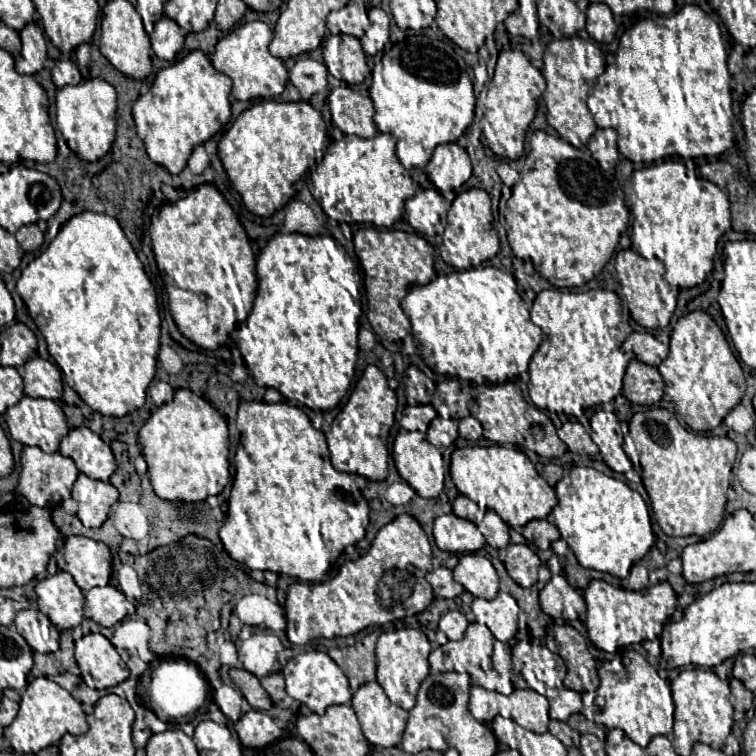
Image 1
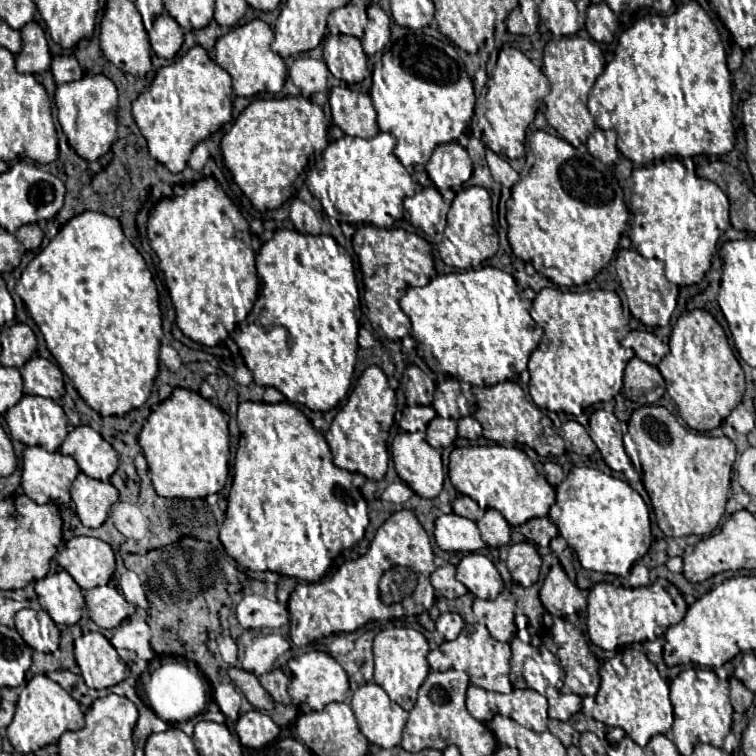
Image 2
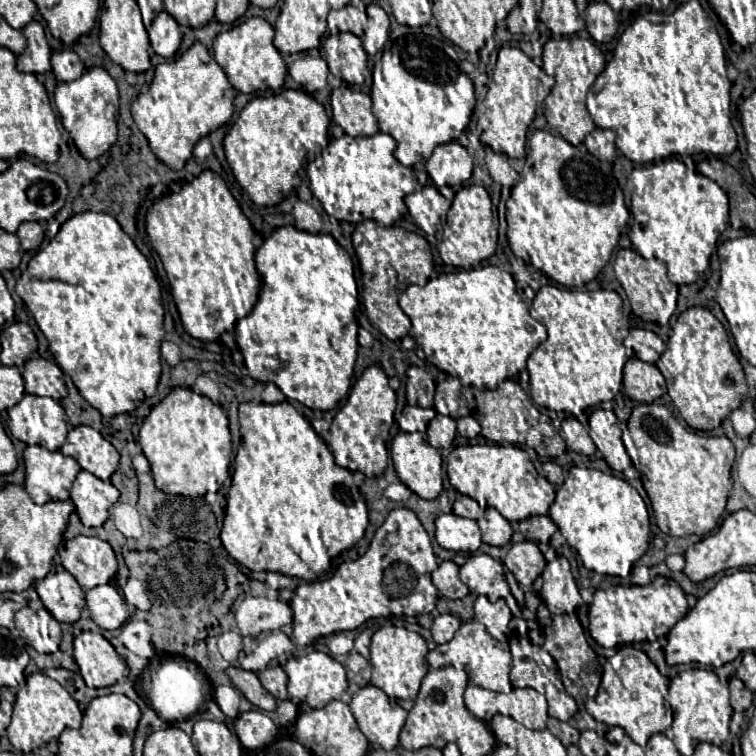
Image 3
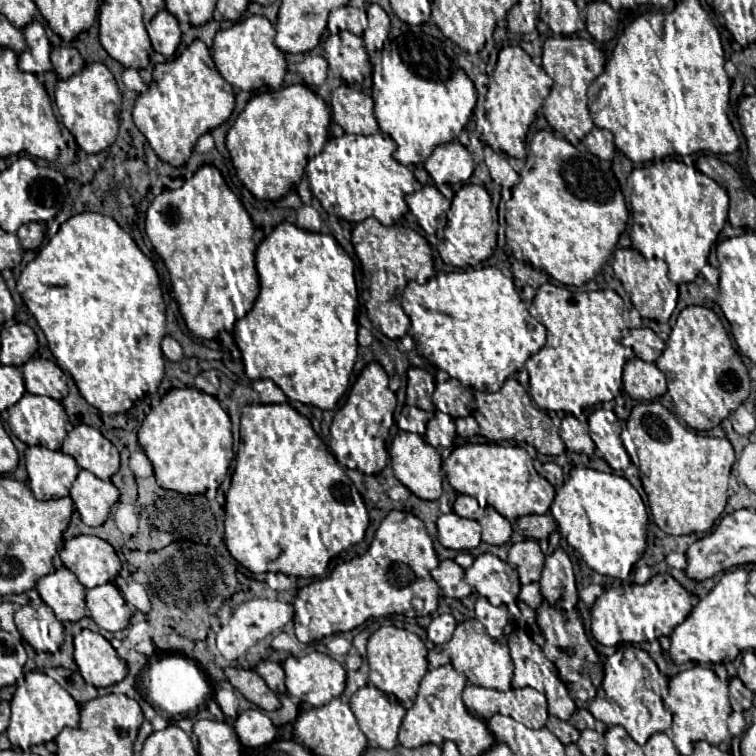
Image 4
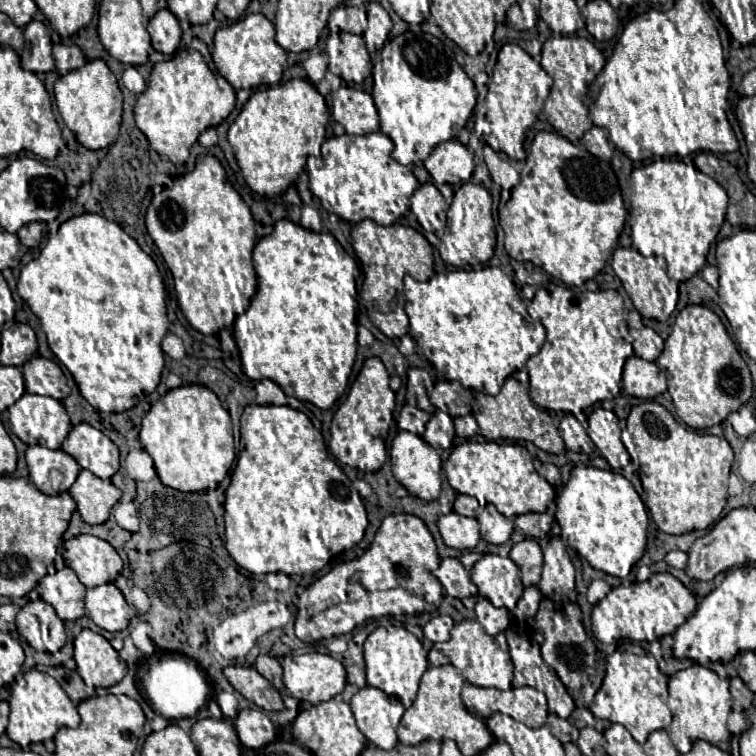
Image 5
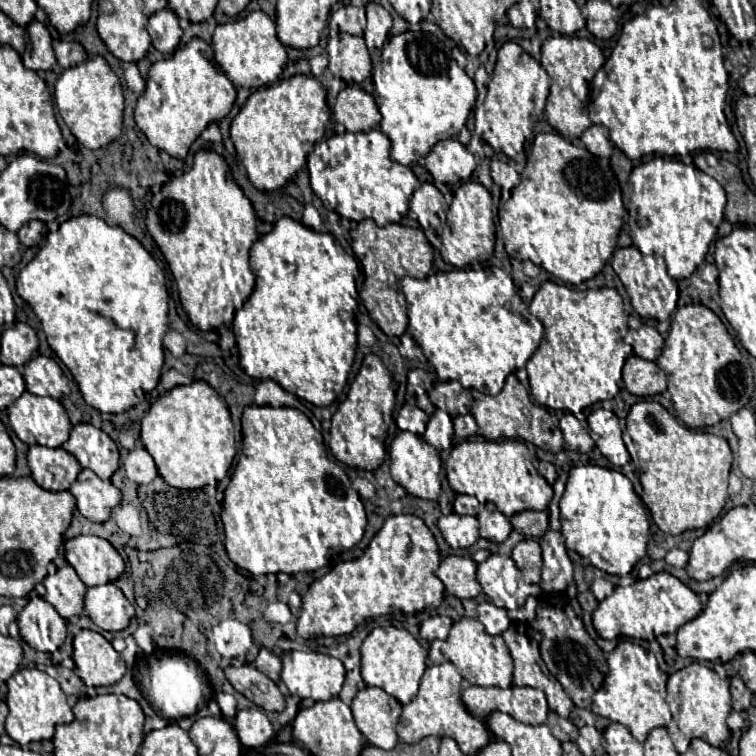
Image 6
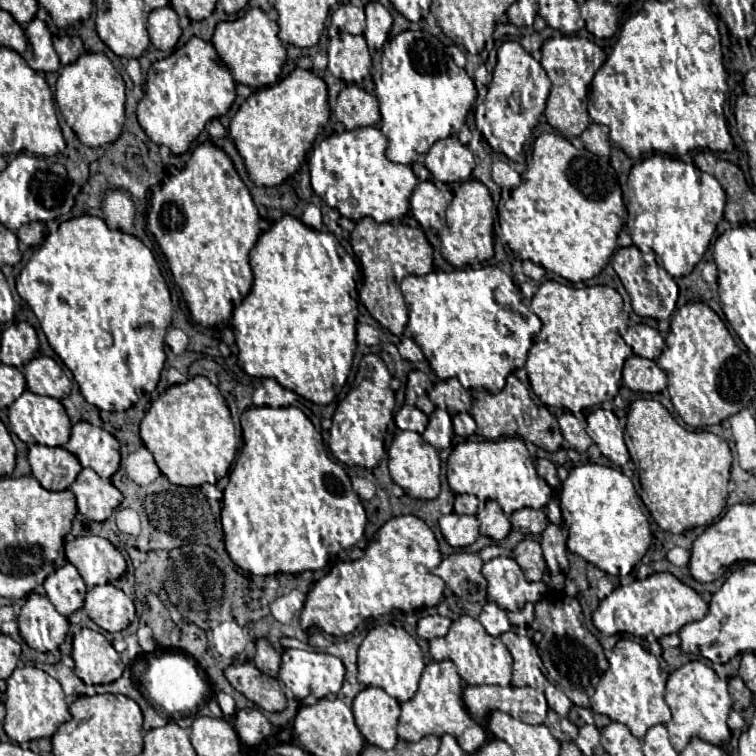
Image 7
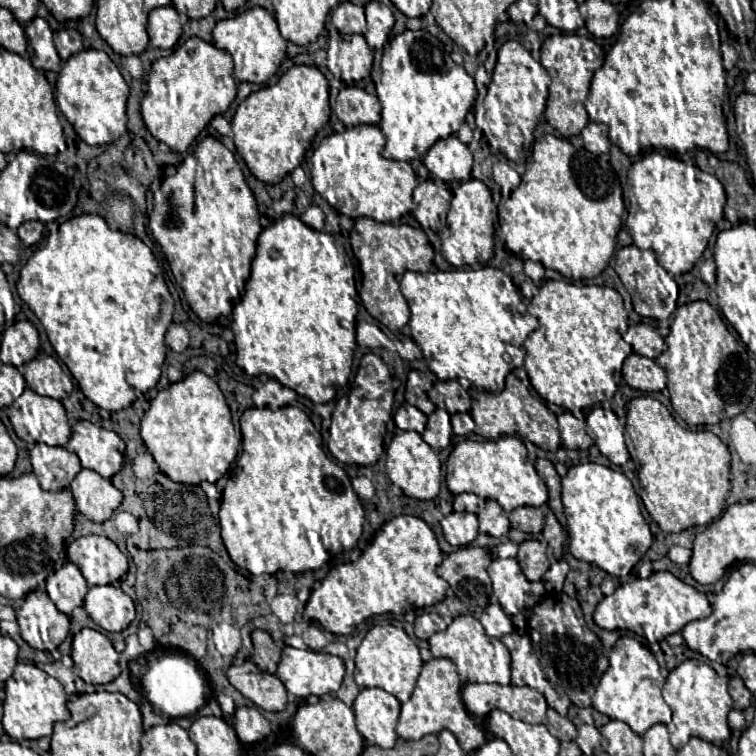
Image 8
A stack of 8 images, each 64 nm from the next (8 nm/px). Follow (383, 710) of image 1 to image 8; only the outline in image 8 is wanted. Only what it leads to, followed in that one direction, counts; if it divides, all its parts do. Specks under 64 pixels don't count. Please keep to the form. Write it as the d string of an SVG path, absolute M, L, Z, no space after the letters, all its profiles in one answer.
M364 688L354 700L356 728L368 744L380 748L392 748L398 734L396 722L400 714L400 702L382 688Z

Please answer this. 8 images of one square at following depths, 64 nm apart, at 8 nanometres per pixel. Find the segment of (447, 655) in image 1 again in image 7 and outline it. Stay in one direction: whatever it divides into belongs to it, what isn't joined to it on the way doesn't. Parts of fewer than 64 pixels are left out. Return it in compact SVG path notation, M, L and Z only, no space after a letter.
M460 616L452 622L446 636L430 640L430 656L434 660L452 660L466 684L498 684L510 686L512 656L500 638L488 636L484 626L472 616Z

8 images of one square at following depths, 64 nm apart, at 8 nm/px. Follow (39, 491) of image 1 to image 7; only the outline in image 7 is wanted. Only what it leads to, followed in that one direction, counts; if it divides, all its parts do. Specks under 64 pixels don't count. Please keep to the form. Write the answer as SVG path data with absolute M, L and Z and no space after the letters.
M32 444L28 452L28 462L32 466L34 478L46 490L68 490L72 480L76 480L82 470L76 456L66 448L50 448L42 444Z

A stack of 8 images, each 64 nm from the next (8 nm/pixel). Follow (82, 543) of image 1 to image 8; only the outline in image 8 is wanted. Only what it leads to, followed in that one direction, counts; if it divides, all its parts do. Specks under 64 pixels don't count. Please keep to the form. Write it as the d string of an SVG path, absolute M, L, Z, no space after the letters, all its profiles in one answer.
M90 534L90 536L82 536L82 538L74 540L68 546L68 558L70 558L70 562L74 562L80 568L82 576L86 578L86 582L90 586L114 584L114 582L118 582L128 572L128 558L106 536L94 536L94 534Z

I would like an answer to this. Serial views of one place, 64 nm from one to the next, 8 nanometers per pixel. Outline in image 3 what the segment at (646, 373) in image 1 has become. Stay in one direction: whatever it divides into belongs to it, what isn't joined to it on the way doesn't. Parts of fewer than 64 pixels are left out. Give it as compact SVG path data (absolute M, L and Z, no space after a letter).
M630 358L624 368L624 392L636 402L654 402L666 392L666 382L654 364Z

